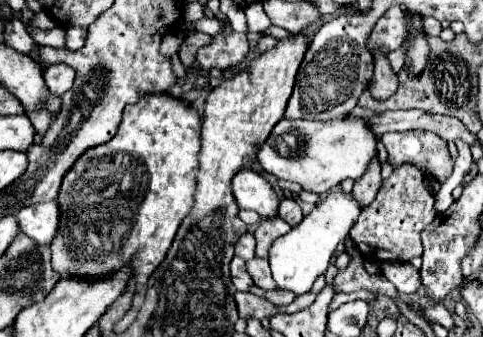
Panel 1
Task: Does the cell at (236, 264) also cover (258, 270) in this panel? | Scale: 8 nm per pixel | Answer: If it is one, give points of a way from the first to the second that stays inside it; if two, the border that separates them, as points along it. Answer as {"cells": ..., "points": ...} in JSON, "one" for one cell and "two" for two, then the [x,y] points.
{"cells":"two","points":[[246,261],[247,272],[249,273],[249,276],[251,276],[254,284]]}

